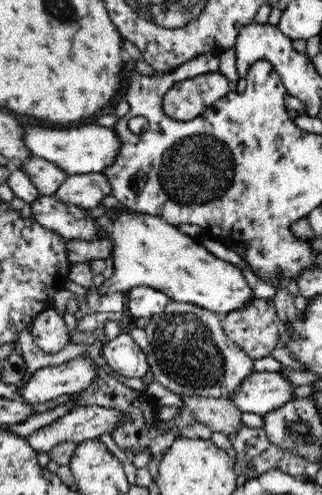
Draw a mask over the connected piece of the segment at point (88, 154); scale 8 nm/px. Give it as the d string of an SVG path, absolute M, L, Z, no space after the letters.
M89 125L79 128L68 128L65 127L63 131L61 129L52 129L52 127L33 127L24 126L24 136L23 142L27 144L29 150L31 150L31 155L35 157L41 157L59 166L61 169L65 170L69 175L85 174L85 173L102 173L113 165L113 161L117 159L119 155L119 149L121 149L121 138L115 133L113 128L101 127L101 125Z

